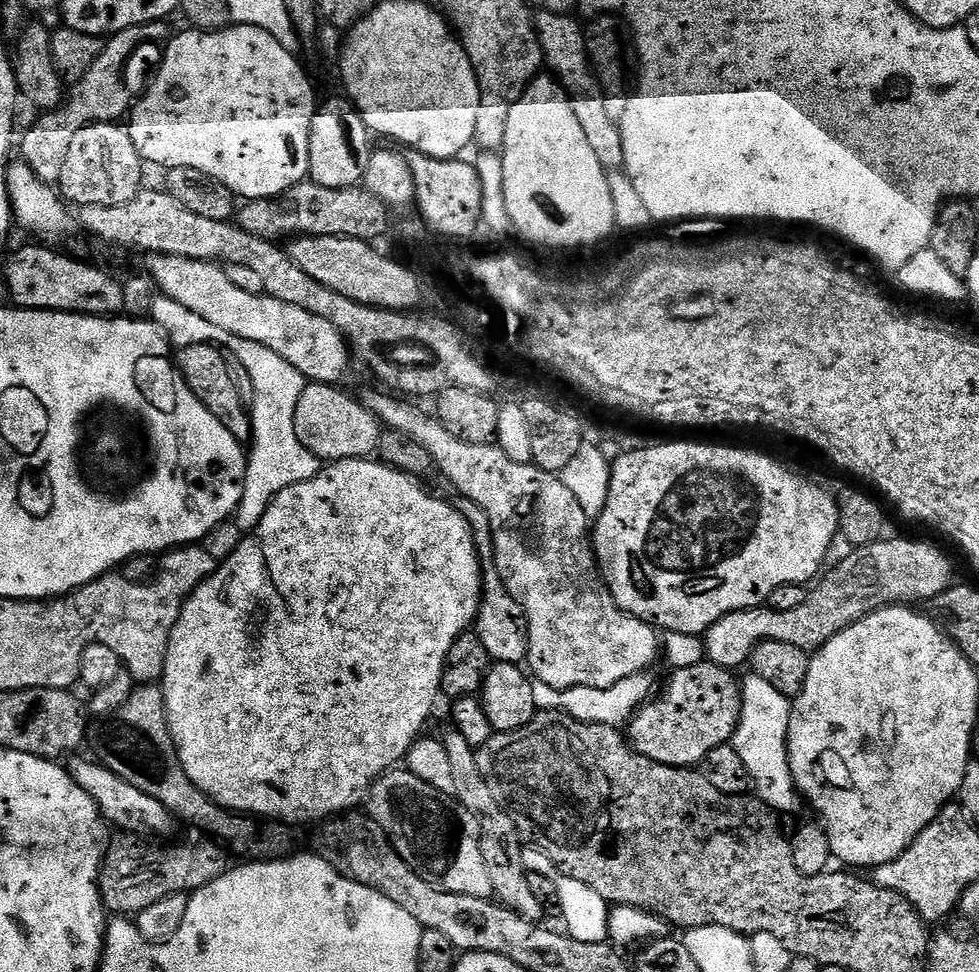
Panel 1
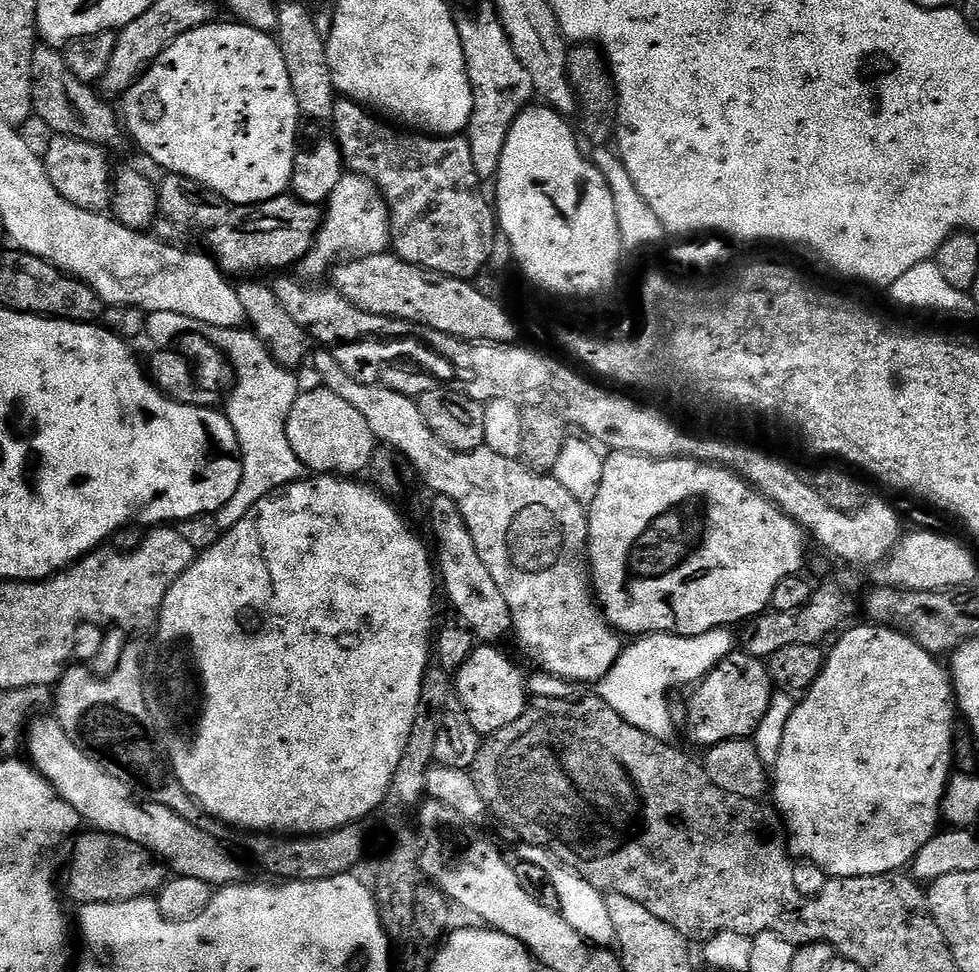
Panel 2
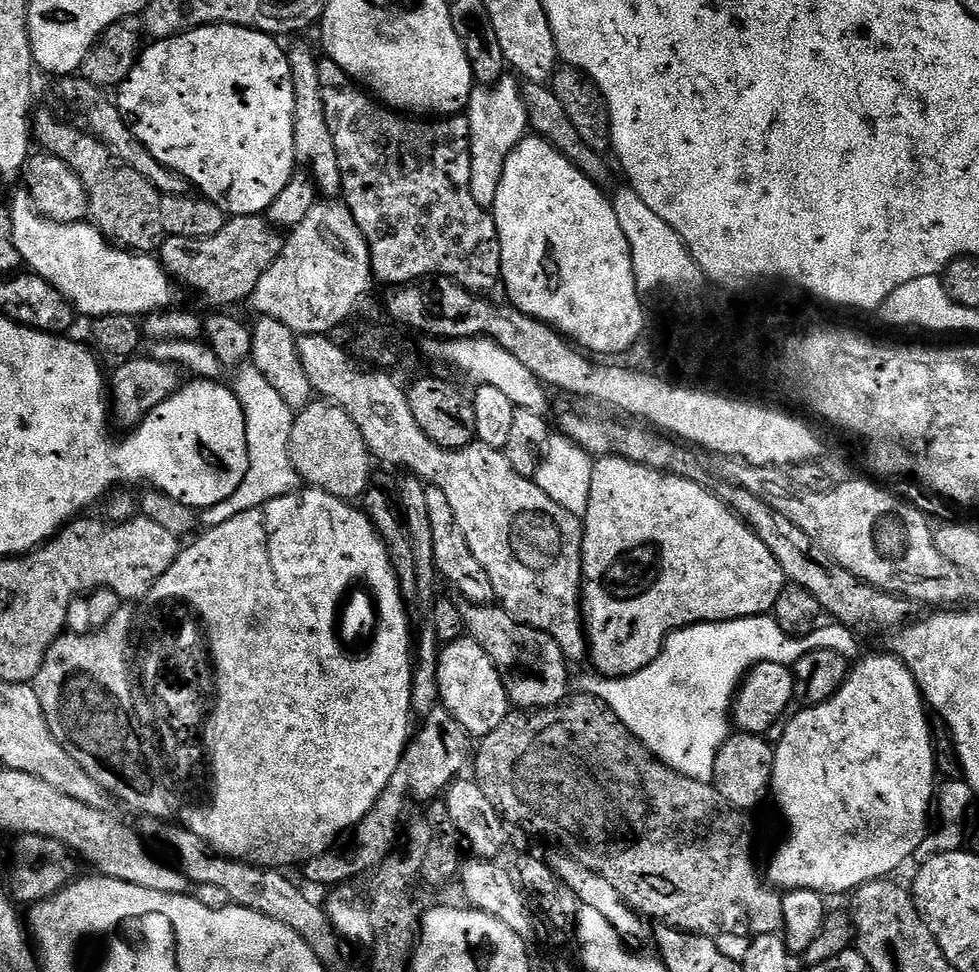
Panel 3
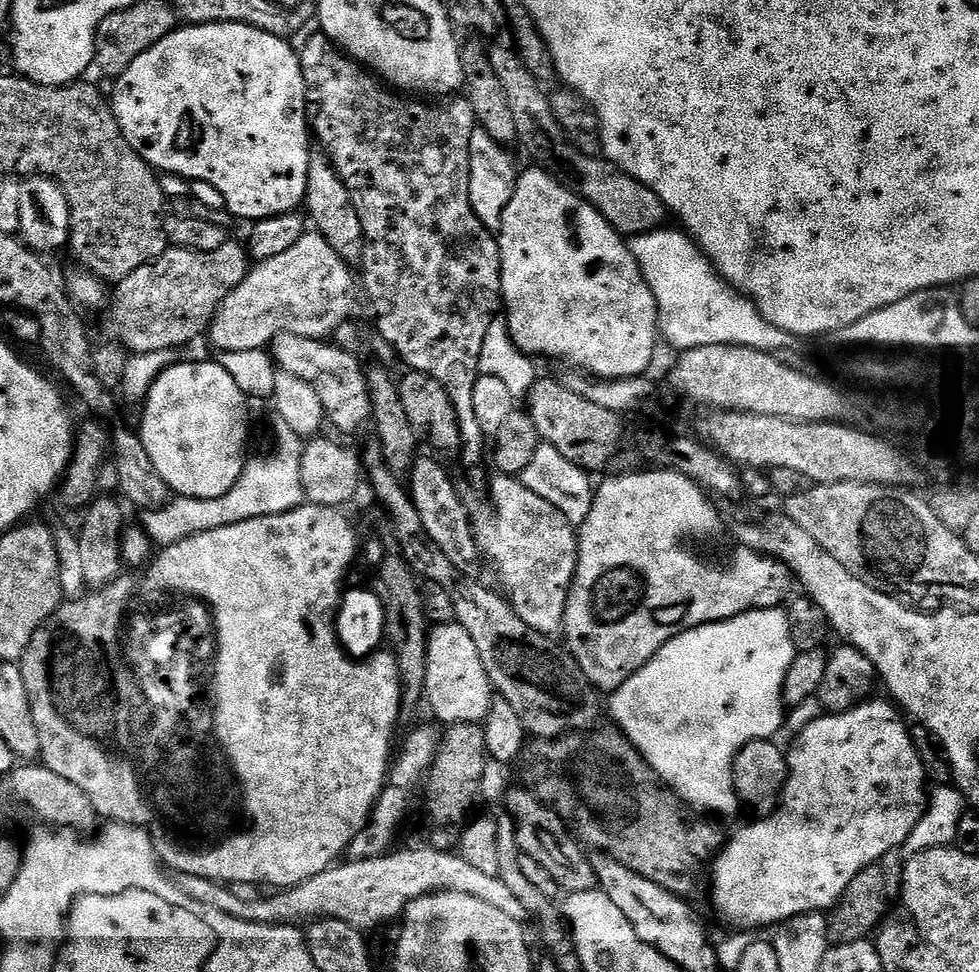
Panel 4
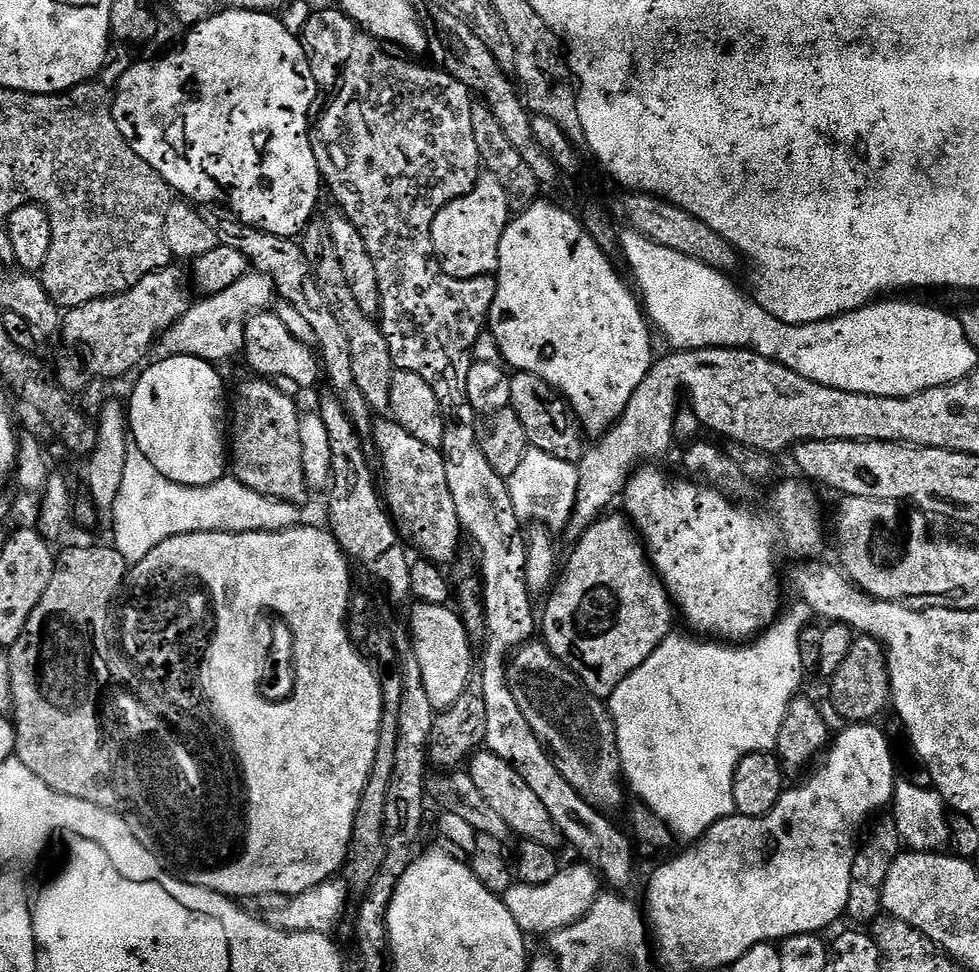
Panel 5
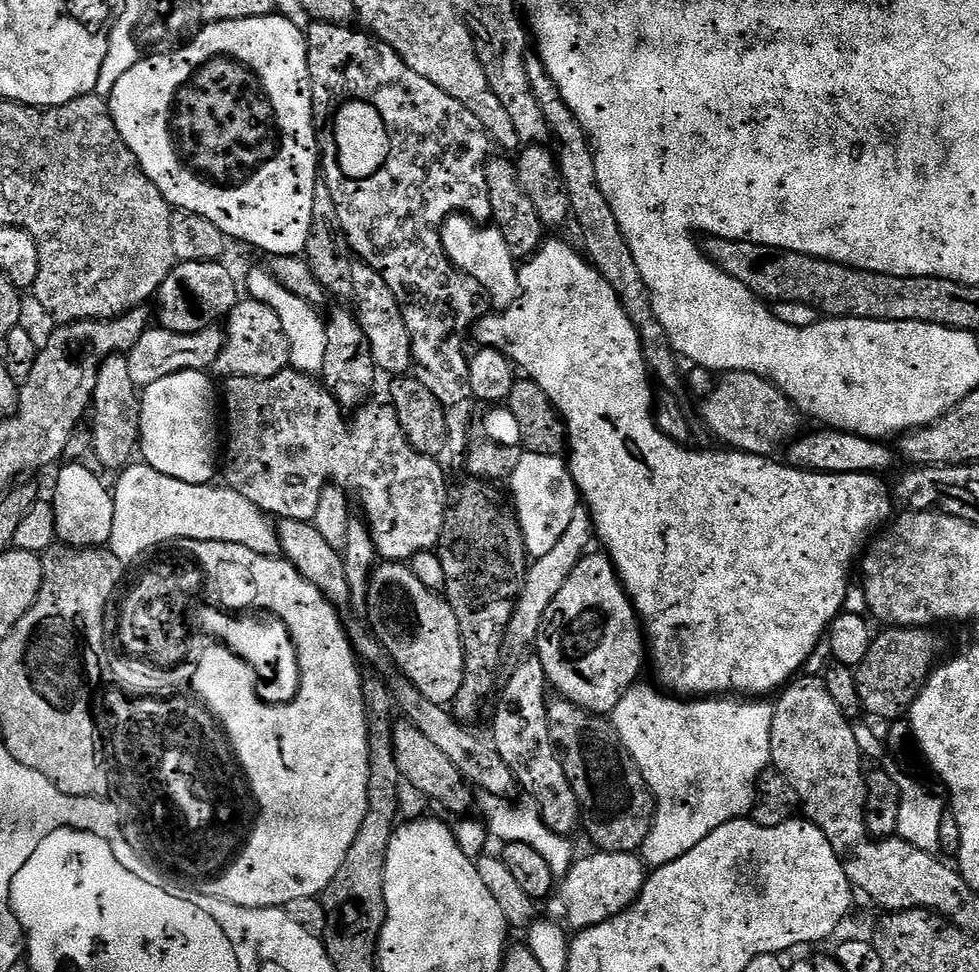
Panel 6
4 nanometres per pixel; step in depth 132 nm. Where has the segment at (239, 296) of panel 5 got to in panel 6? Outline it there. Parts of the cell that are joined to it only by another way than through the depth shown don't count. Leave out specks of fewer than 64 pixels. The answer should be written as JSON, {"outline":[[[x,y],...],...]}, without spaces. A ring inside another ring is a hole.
{"outline":[[[150,326],[126,354],[130,379],[137,389],[143,390],[146,386],[150,386],[150,382],[158,382],[158,378],[166,378],[170,374],[178,374],[182,370],[203,372],[215,365],[223,345],[223,331],[216,326],[203,328],[194,334],[178,334],[159,326]]]}

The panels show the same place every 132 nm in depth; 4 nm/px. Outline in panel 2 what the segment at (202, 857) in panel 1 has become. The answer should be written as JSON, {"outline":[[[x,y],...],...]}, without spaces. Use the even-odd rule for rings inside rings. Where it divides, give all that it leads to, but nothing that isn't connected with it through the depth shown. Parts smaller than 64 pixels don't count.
{"outline":[[[86,832],[75,837],[76,853],[73,854],[68,869],[66,864],[62,872],[63,895],[67,899],[69,896],[76,906],[143,900],[155,897],[164,887],[165,865],[145,848],[123,840],[121,836],[109,836],[107,832]]]}

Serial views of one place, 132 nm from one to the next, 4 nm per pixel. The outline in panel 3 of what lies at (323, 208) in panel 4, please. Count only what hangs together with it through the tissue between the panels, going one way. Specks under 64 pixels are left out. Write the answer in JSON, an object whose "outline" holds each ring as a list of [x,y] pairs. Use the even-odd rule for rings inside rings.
{"outline":[[[296,44],[287,49],[288,61],[294,82],[294,100],[296,102],[296,155],[308,163],[307,171],[316,186],[317,193],[324,198],[336,198],[344,191],[342,166],[338,162],[338,150],[330,126],[326,126],[326,106],[322,106],[322,81],[318,78],[320,60],[304,44]]]}

